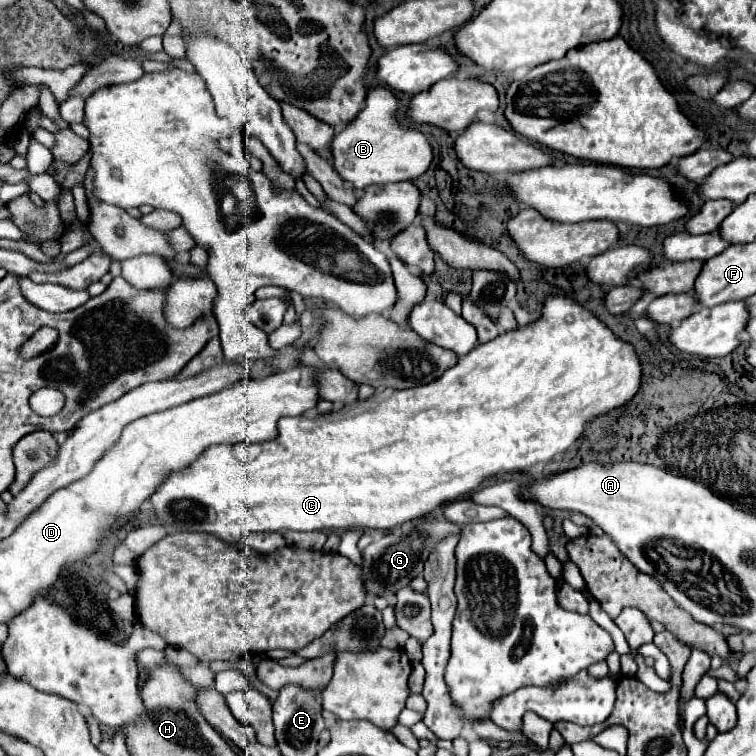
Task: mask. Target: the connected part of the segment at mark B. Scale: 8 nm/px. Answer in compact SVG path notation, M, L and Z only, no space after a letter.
M372 87L368 91L366 107L358 117L340 131L332 141L334 169L342 179L350 181L354 189L364 189L374 183L392 183L392 181L412 181L424 175L434 159L432 145L424 133L420 133L410 123L404 123L396 117L400 107L400 97L388 87Z

